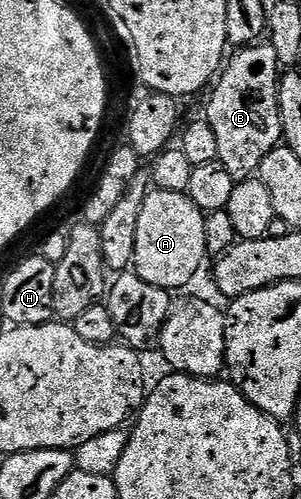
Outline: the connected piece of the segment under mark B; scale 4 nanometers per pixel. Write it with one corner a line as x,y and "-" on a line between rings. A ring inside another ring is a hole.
259,41
254,45
239,48
233,58
227,60
219,77
215,80
210,99
204,113
217,136
218,157
226,167
231,177
239,183
253,178
260,170
260,165
266,155
277,148
283,140
281,131
281,111
278,107
279,78
282,66
275,54
272,44
267,41

